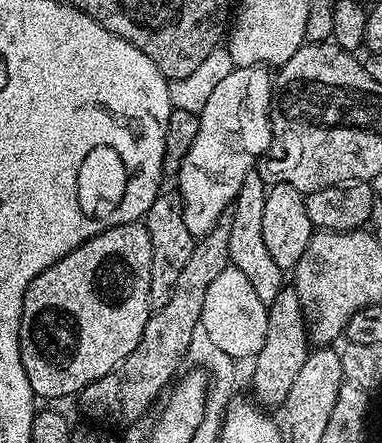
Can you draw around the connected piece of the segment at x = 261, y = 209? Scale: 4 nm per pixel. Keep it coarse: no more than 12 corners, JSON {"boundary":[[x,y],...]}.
{"boundary":[[245,177],[229,211],[230,266],[270,305],[285,273],[269,257],[261,220],[268,184]]}

